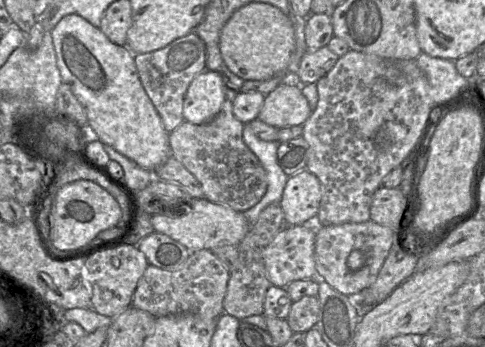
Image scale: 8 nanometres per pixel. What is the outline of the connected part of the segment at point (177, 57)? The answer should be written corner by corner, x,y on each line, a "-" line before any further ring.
191,32
162,49
134,54
134,62
141,84
158,112
167,133
174,131
183,121
183,101
191,81
206,70
206,47
197,34

